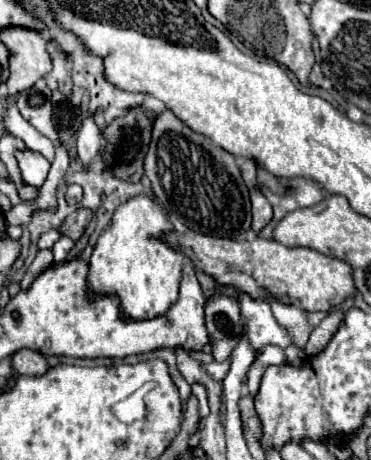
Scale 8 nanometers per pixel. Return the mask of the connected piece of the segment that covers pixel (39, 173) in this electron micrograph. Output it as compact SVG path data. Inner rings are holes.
M30 148L22 150L18 156L18 164L20 164L20 174L22 174L22 182L26 186L34 186L40 188L48 176L50 170L50 162L40 154L34 152Z

